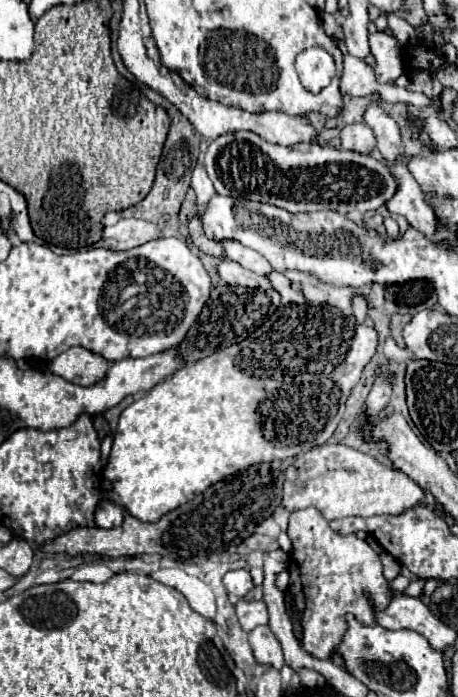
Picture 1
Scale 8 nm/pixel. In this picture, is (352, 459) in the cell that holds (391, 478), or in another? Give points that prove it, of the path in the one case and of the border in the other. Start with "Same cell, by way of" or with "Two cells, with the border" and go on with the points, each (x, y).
Same cell, by way of (372, 465)

